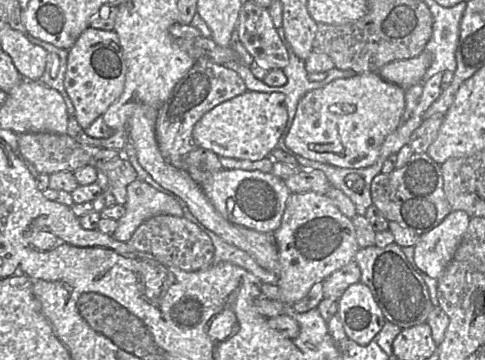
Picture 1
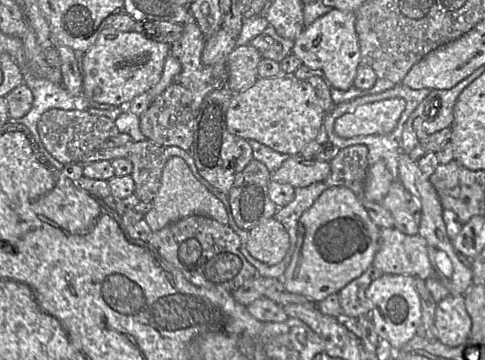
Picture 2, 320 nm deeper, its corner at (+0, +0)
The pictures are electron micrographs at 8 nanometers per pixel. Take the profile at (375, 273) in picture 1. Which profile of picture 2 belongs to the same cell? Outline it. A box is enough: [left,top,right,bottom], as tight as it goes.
[372,227,434,280]

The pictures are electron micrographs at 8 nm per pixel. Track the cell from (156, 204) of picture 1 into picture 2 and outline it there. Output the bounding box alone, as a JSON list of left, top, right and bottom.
[144,157,234,232]

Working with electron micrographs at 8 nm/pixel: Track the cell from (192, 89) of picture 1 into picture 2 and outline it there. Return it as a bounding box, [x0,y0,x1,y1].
[187,87,254,194]

